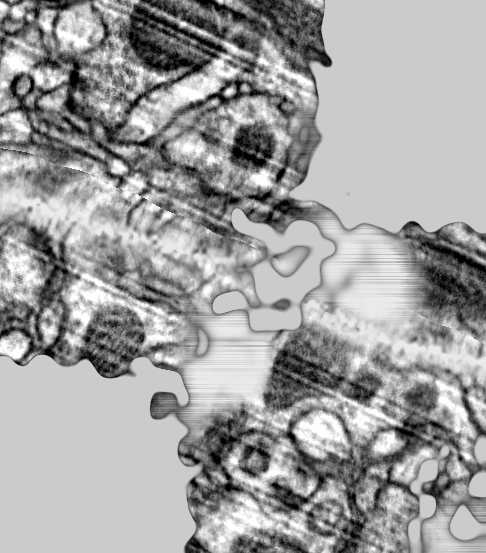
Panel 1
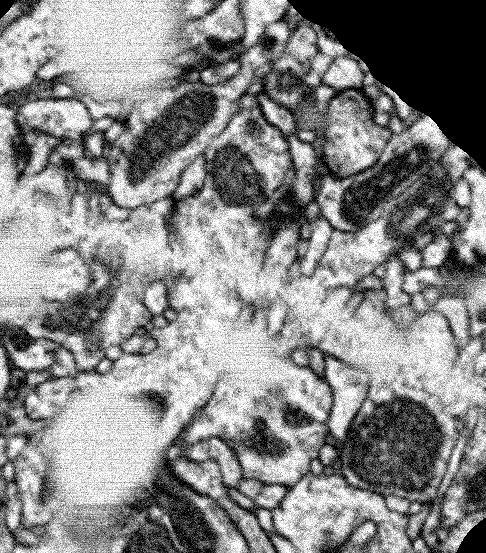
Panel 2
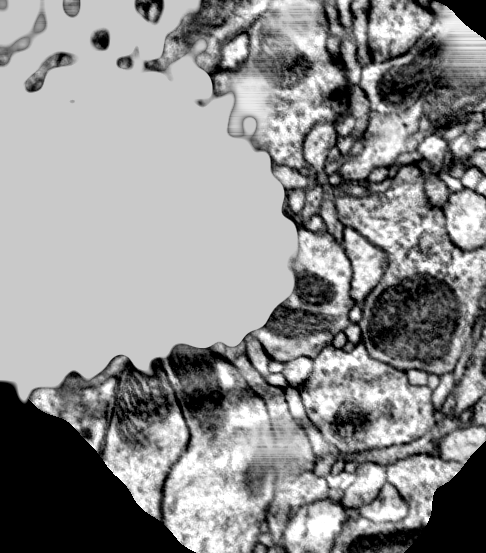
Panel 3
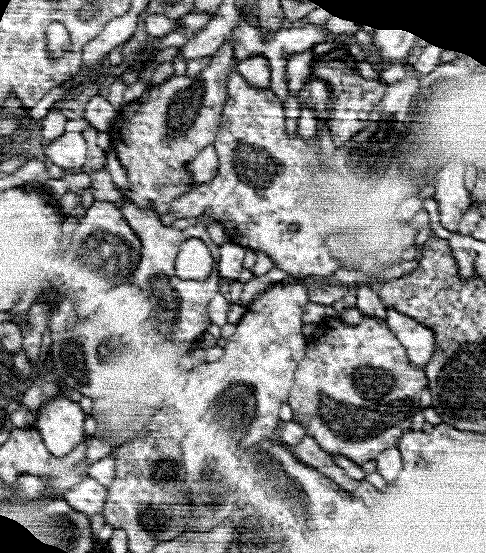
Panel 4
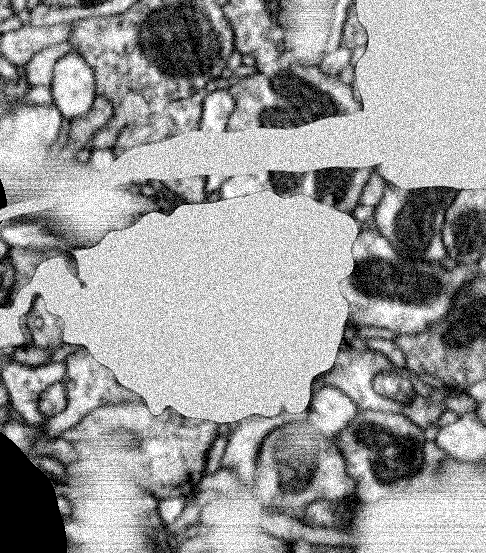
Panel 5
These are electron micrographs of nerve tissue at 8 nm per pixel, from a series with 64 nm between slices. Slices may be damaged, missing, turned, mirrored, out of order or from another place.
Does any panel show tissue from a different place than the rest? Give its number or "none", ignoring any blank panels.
none

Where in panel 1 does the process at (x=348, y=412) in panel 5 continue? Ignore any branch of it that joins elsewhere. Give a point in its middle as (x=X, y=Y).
(x=321, y=436)

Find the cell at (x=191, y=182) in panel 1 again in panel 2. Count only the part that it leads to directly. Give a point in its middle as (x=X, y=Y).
(x=398, y=443)

